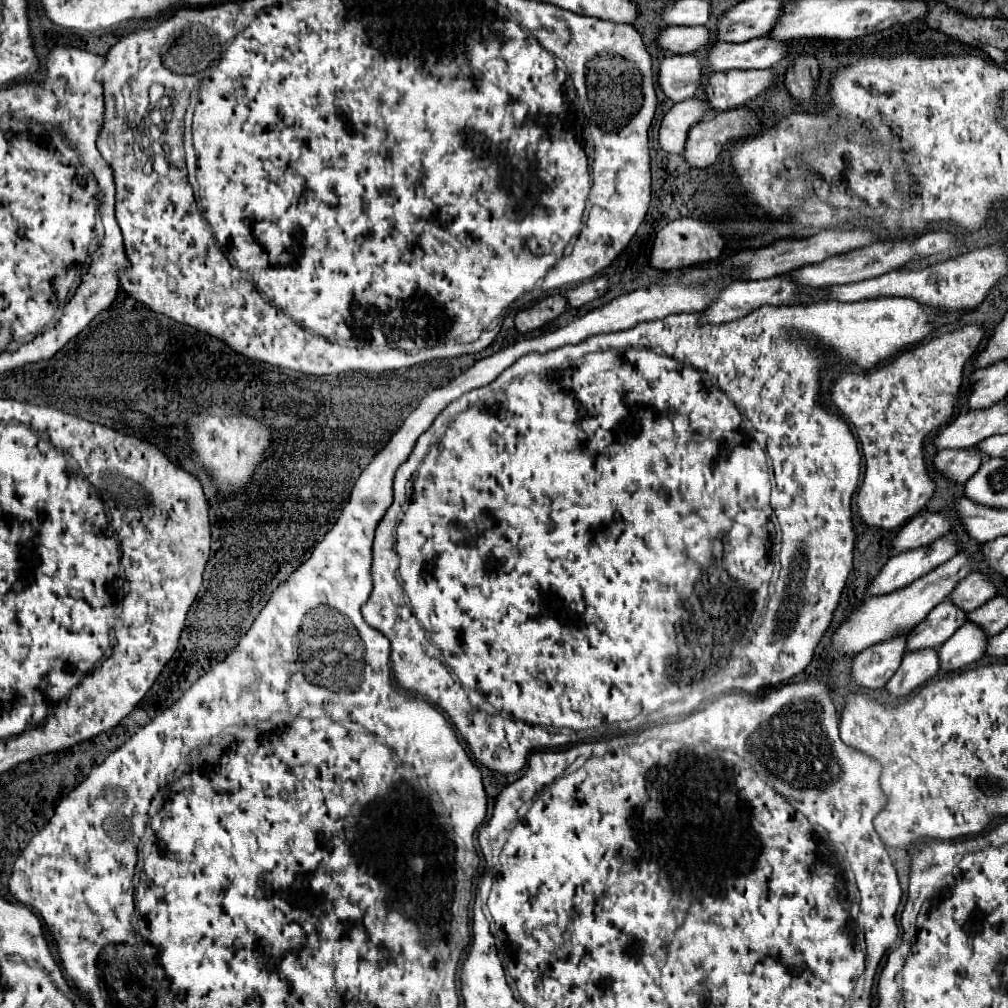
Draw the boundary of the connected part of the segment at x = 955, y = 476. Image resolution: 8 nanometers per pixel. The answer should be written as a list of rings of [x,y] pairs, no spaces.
[[[977,447],[943,449],[935,457],[935,467],[955,483],[965,483],[977,473],[983,463],[983,453]]]

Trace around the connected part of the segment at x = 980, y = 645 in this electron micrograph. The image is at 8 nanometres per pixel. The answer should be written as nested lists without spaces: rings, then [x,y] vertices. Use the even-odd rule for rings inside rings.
[[[965,621],[945,643],[939,647],[941,655],[941,671],[957,671],[961,667],[971,665],[973,661],[985,655],[989,645],[989,635],[985,635],[983,627],[973,621]]]

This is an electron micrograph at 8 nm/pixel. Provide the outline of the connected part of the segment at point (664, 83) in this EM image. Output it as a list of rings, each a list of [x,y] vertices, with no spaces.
[[[671,55],[661,59],[659,85],[675,103],[693,97],[701,85],[703,67],[695,55]]]

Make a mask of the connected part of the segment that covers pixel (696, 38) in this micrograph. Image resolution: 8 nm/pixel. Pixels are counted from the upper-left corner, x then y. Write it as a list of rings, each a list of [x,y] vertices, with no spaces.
[[[667,27],[659,33],[659,45],[671,53],[695,53],[709,49],[707,27]]]

